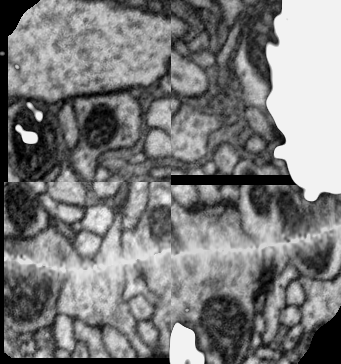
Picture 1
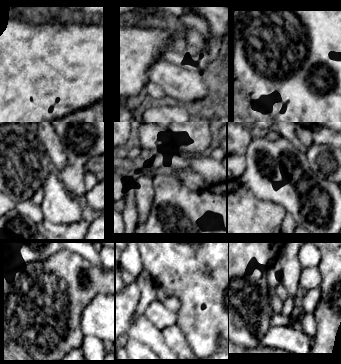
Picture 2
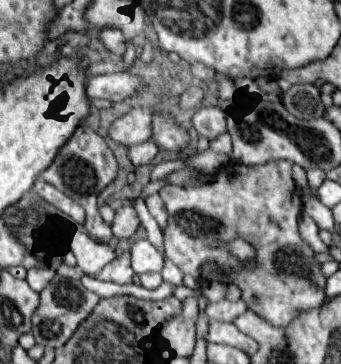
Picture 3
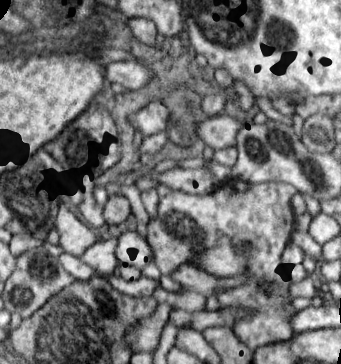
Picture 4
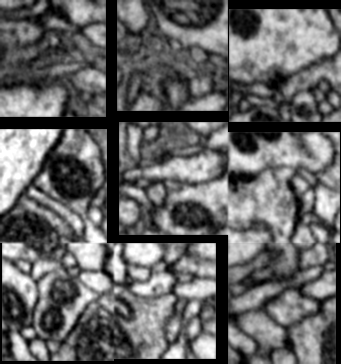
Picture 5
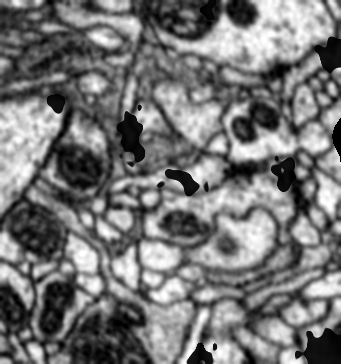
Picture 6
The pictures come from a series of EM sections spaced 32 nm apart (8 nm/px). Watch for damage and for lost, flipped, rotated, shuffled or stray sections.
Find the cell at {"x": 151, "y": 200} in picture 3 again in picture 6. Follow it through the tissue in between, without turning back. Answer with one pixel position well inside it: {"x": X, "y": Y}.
{"x": 150, "y": 198}

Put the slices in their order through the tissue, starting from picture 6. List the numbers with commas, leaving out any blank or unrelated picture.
6, 5, 4, 3, 2, 1

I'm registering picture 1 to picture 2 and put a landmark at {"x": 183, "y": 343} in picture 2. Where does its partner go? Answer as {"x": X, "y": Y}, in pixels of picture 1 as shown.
{"x": 159, "y": 340}

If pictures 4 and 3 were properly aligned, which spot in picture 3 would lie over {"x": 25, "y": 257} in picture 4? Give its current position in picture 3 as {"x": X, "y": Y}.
{"x": 46, "y": 288}

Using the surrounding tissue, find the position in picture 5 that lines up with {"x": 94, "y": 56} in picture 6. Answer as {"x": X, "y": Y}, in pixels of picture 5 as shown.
{"x": 86, "y": 51}

